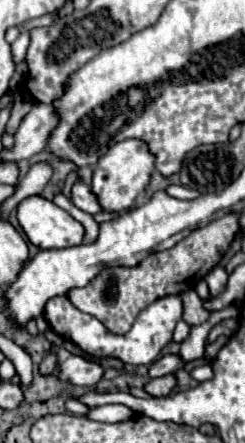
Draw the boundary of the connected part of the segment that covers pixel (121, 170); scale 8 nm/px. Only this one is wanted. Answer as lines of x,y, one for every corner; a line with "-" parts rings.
137,140
119,142
105,156
99,158
93,170
91,192
97,196
99,206
105,212
123,214
135,206
139,194
147,188
151,180
151,172
153,172
153,156
149,154
149,150
145,150
145,142
137,142

